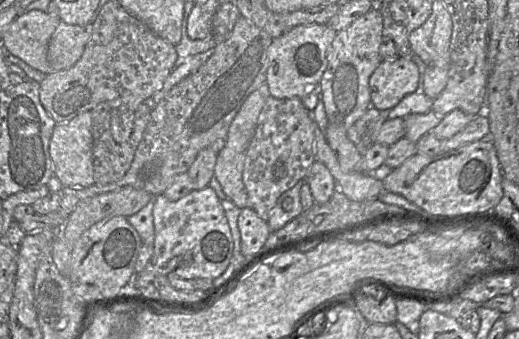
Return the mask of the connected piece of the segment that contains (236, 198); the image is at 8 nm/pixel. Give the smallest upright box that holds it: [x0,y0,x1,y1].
[214,83,270,209]

